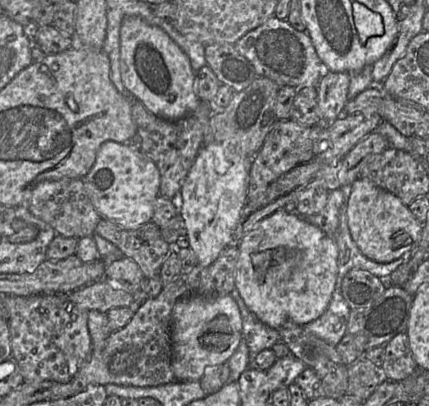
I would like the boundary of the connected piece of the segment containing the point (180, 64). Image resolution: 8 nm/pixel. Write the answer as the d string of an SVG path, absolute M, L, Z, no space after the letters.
M133 16L126 17L124 18L121 24L121 28L120 28L120 69L121 69L122 82L125 88L129 90L132 96L135 99L139 100L150 113L156 116L159 116L167 120L178 120L178 119L181 119L189 115L193 111L195 111L200 104L201 100L197 96L197 93L195 90L195 73L192 70L190 59L187 56L187 54L185 54L185 52L170 38L170 36L163 29L157 26L150 25L139 17L133 17Z

